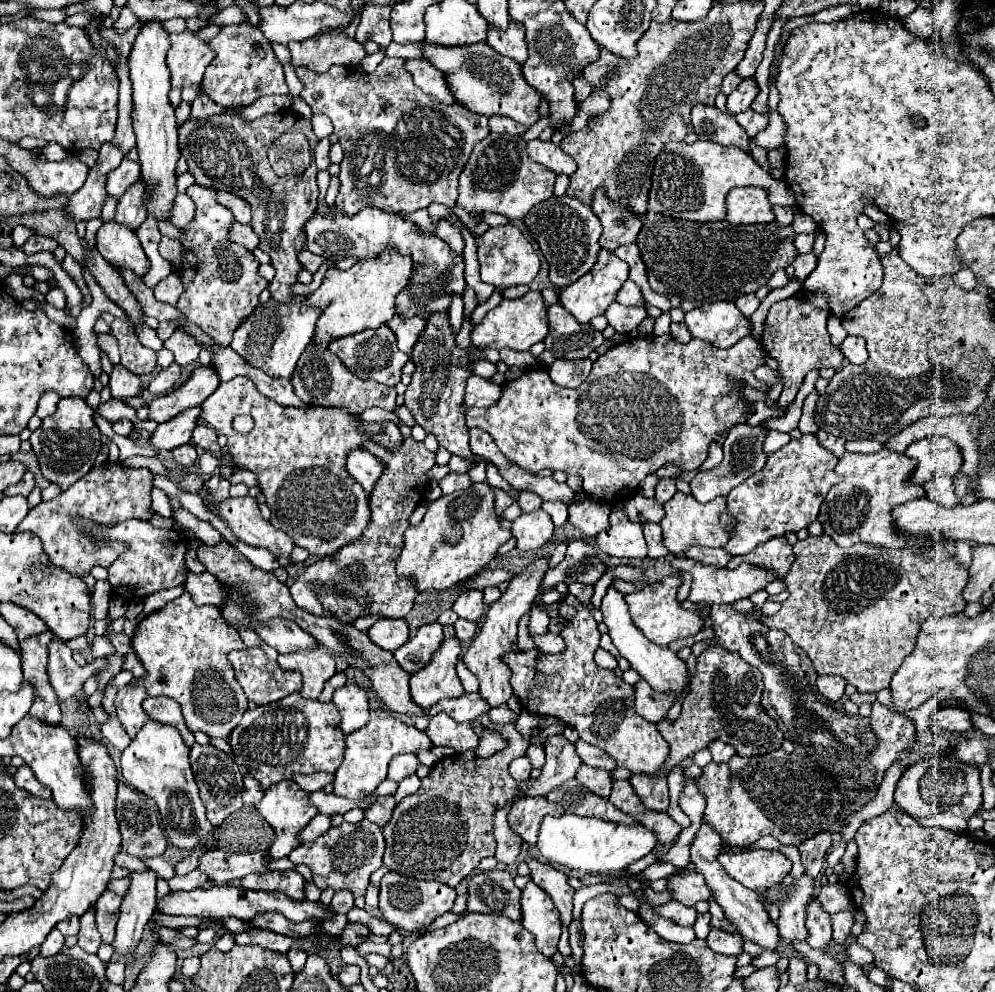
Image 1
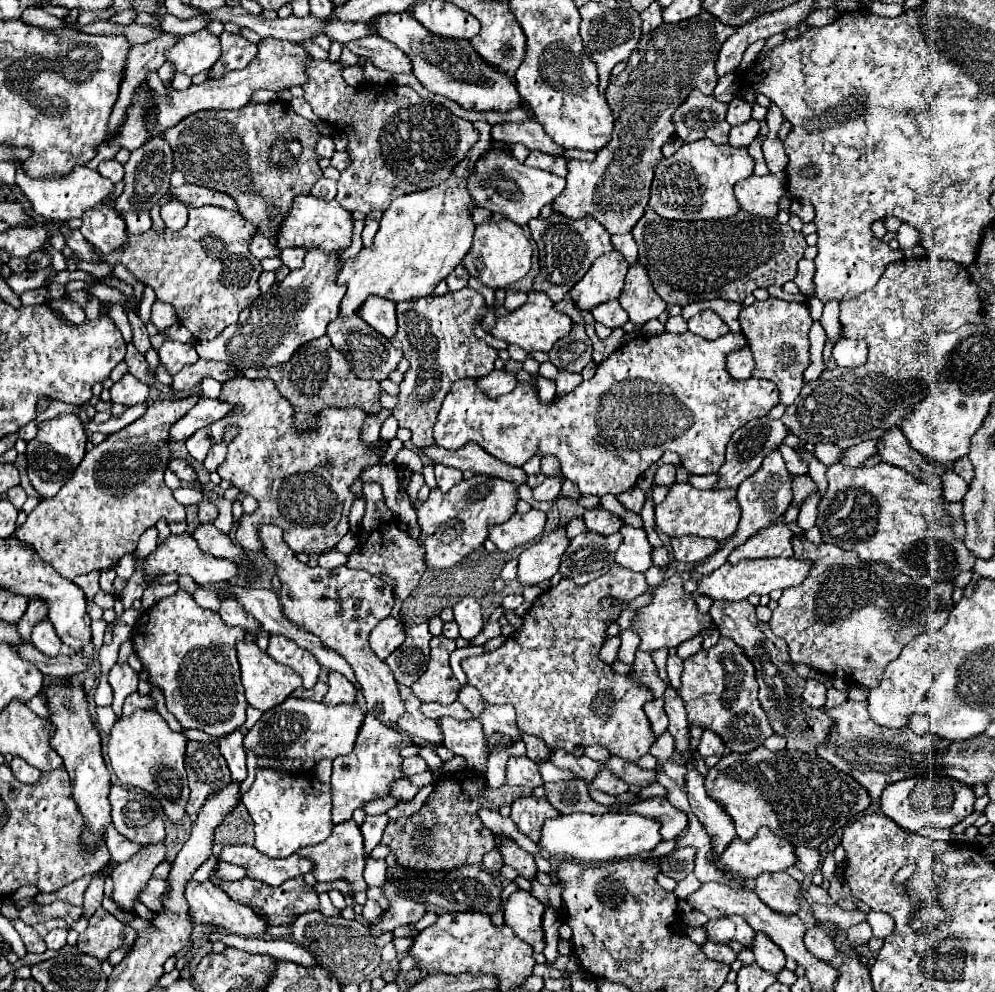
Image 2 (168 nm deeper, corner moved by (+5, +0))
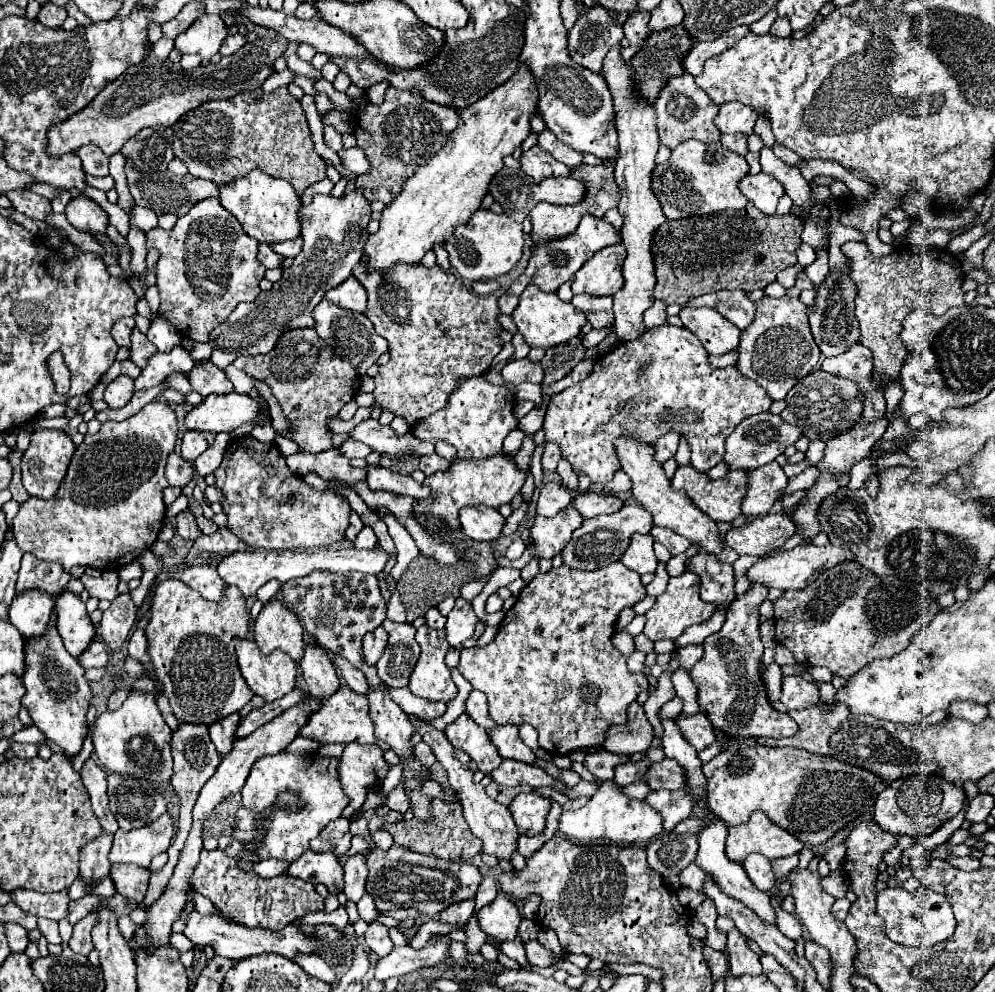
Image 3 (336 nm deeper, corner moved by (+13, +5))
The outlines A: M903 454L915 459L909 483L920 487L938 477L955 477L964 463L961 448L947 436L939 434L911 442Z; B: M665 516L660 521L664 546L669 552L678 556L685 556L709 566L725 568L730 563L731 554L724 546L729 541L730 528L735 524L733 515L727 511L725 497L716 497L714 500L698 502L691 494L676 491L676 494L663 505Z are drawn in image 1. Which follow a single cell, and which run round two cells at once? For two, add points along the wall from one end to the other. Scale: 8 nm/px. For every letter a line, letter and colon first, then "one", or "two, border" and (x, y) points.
A: one
B: two, border (723, 547), (693, 546), (684, 555)

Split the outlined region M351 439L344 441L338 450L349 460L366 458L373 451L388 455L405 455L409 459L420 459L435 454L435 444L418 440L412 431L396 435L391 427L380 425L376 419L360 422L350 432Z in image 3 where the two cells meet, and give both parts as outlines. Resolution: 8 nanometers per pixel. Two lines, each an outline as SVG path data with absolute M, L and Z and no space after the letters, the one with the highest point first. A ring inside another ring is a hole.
M371 418L354 427L350 437L381 454L405 455L409 459L420 459L435 454L434 443L418 440L412 436L412 431L406 435L396 435L391 427L380 425L379 421Z
M353 438L344 441L338 450L349 460L366 458L373 453L373 449L370 449L369 446L365 445L365 443L361 443L361 441L356 441L356 439Z

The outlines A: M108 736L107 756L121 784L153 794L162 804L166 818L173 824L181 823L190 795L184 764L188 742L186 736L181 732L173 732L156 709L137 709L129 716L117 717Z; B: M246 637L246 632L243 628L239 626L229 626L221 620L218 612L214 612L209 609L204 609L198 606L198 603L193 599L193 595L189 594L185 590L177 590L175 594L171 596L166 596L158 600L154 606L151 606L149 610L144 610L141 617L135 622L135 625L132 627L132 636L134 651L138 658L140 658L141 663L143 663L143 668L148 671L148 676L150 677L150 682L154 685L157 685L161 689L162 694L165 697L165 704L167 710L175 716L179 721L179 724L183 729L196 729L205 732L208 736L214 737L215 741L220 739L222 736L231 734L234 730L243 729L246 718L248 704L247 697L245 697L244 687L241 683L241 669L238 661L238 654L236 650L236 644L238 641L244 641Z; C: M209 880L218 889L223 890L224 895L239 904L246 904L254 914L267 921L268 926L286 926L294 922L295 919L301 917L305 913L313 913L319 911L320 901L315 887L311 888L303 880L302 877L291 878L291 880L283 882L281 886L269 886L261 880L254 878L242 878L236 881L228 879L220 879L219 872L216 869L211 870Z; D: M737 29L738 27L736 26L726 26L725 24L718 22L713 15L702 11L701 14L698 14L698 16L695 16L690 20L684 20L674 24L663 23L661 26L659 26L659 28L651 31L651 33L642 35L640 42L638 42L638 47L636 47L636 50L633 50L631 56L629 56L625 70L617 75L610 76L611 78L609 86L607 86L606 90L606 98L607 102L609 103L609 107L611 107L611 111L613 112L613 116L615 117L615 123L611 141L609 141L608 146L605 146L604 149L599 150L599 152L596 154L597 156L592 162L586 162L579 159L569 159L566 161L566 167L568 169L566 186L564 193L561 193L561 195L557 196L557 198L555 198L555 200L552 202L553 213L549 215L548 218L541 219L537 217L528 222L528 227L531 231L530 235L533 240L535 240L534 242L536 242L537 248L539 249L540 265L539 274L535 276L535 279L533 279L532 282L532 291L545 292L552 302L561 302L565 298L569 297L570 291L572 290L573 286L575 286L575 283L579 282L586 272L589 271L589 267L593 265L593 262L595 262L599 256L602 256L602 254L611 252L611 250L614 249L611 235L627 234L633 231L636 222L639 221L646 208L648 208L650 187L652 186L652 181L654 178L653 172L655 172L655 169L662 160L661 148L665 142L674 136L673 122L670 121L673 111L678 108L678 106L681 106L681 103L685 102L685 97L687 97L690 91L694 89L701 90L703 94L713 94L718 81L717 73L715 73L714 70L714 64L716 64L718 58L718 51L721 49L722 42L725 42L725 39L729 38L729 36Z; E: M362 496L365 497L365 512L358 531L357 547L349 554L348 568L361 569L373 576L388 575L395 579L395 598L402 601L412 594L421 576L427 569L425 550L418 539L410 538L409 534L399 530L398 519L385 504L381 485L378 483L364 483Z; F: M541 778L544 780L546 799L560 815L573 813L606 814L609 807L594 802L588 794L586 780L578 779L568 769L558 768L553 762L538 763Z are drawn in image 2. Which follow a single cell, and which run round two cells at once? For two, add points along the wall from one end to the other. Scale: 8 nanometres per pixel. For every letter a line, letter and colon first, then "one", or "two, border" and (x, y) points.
A: one
B: one
C: one
D: two, border (553, 213), (558, 212), (571, 220), (585, 216), (594, 217), (610, 235)
E: one
F: two, border (577, 779), (569, 778), (544, 783)

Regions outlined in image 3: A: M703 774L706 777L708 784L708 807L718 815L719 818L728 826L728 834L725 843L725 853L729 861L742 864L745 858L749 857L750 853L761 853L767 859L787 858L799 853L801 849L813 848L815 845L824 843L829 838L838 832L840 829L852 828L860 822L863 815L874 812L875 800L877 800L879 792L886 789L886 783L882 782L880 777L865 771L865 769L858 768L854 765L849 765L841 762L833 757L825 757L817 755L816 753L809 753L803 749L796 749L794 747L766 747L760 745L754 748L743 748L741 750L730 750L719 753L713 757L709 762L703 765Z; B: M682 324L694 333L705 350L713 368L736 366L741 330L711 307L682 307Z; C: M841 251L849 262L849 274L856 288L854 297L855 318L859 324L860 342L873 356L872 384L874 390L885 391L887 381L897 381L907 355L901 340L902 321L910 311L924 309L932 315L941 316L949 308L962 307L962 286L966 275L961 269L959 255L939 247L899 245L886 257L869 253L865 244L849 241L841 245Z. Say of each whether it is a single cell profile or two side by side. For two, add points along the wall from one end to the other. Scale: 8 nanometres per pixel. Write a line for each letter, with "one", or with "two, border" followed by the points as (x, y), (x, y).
A: two, border (728, 827), (744, 822), (755, 810), (760, 810), (778, 826), (790, 832), (804, 846)
B: two, border (735, 350), (733, 349), (721, 354), (708, 354)
C: one

